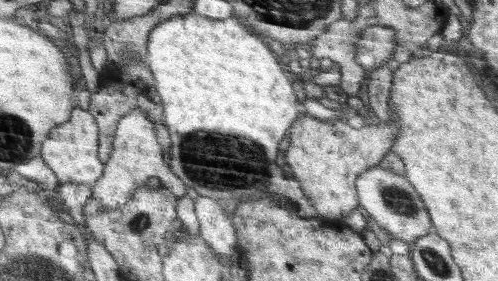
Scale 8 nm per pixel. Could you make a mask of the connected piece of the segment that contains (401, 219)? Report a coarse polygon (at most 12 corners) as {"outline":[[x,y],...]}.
{"outline":[[376,165],[360,175],[359,206],[412,245],[434,229],[405,176]]}

